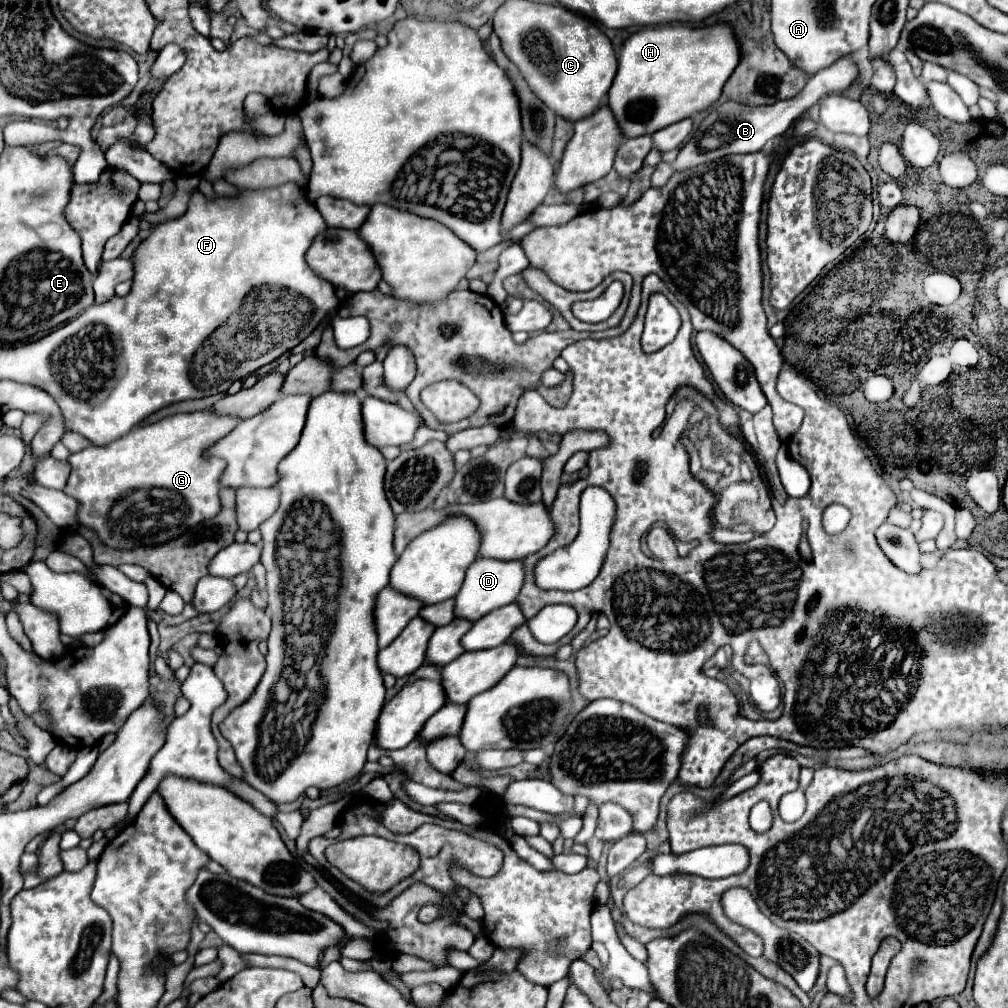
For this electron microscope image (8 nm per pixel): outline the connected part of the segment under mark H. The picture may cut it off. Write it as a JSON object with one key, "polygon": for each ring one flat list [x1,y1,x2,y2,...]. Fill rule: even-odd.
{"polygon":[[725,22,703,28,685,24,645,28,625,40,607,104,627,138,653,134,713,106,739,60,741,44]]}

